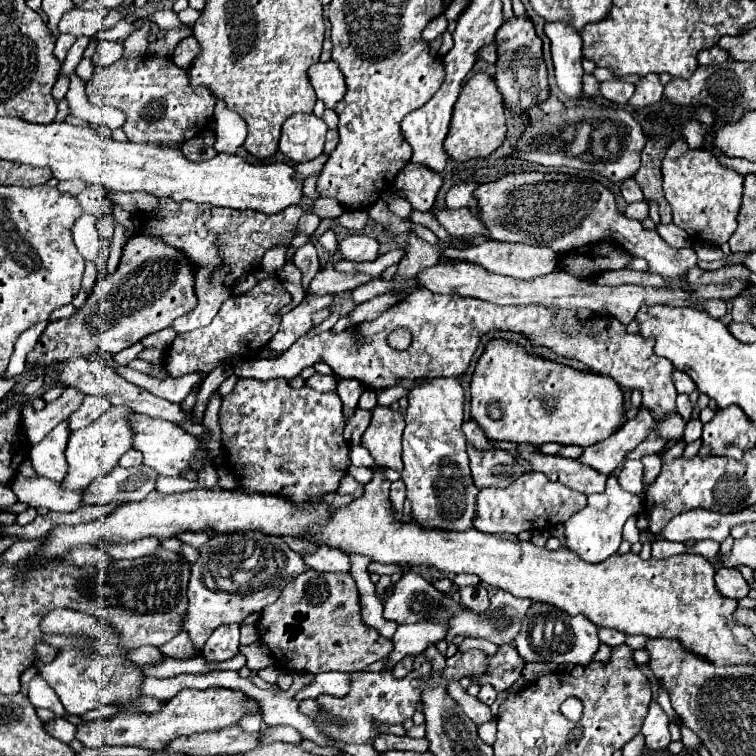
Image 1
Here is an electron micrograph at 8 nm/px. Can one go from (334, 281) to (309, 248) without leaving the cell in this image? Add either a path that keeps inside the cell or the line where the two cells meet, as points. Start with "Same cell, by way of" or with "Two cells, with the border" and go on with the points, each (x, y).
Two cells, with the border (307, 293), (310, 283), (313, 281), (313, 278), (315, 278), (317, 272), (320, 272), (320, 269), (323, 267)

